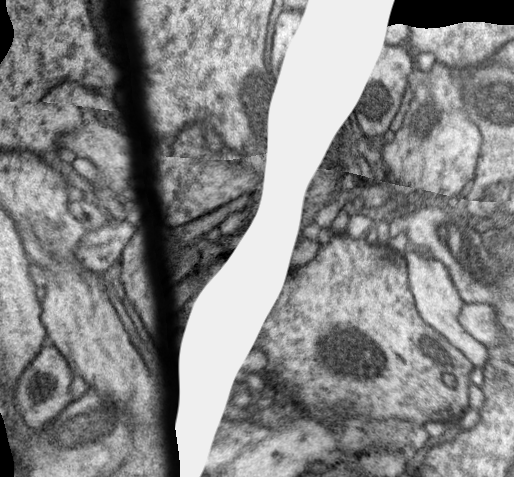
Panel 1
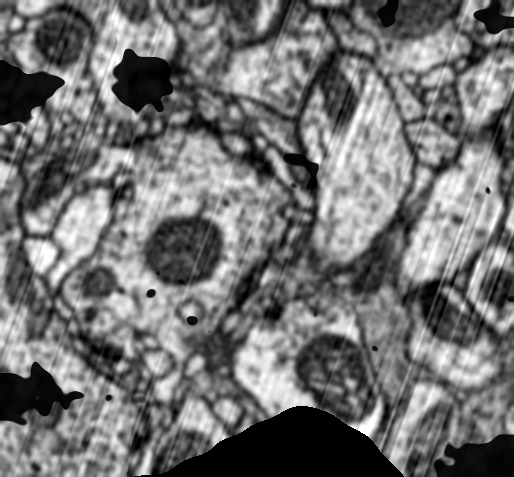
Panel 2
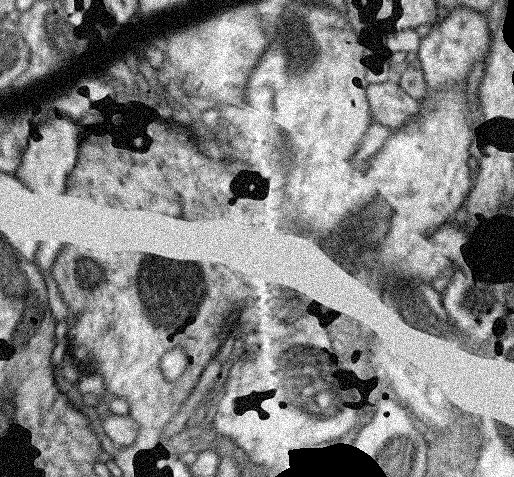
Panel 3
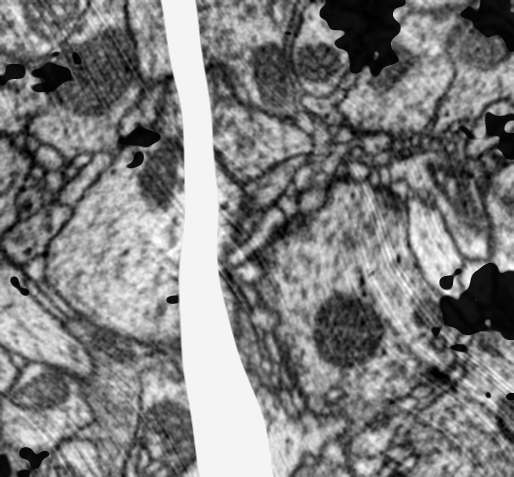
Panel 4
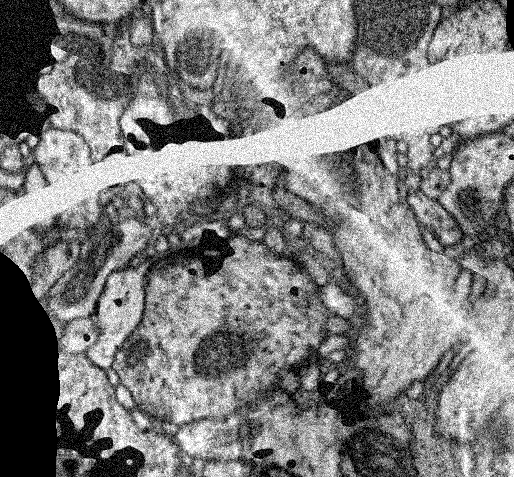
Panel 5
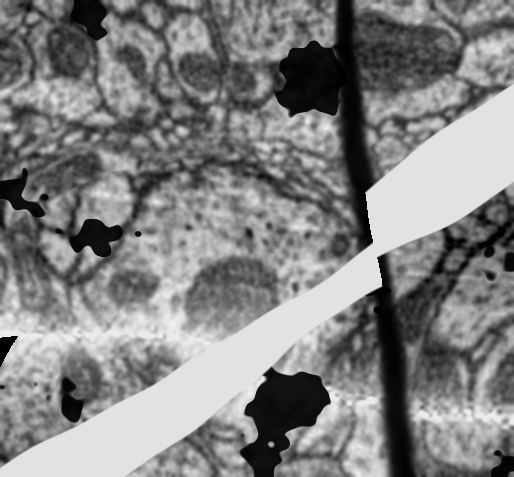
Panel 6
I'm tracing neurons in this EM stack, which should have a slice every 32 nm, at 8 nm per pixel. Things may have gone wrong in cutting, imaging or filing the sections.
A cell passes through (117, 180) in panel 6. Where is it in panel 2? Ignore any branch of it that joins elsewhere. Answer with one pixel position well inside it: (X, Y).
(79, 231)

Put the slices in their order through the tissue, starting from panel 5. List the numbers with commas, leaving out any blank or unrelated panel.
5, 1, 4, 2, 3, 6

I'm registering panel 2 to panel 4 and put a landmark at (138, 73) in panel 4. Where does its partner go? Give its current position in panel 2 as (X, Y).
(357, 5)

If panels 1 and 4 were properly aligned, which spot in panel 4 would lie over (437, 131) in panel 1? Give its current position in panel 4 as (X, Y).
(401, 81)

